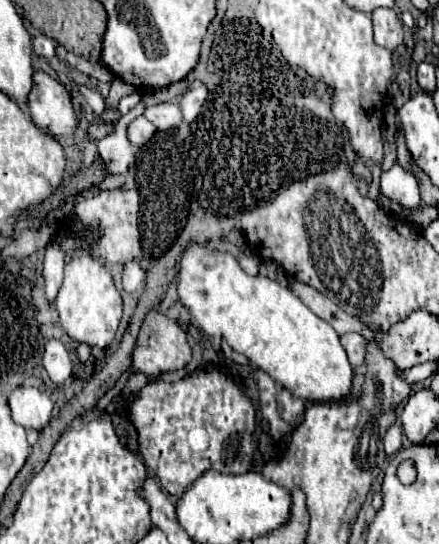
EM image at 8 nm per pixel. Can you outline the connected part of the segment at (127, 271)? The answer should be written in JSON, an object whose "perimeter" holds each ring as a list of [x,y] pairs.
{"perimeter":[[[131,259],[121,265],[121,283],[127,293],[135,293],[141,289],[145,279],[145,271],[139,267],[137,259]]]}

